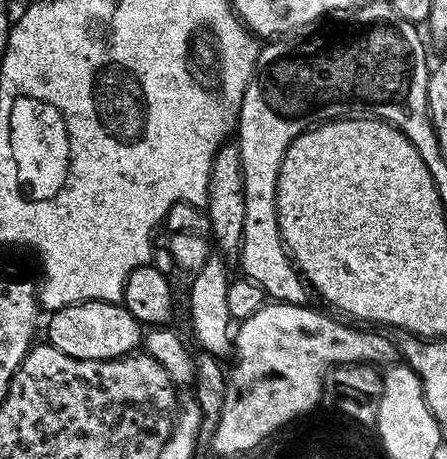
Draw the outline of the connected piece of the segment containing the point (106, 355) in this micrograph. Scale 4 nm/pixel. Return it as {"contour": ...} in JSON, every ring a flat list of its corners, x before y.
{"contour":[[80,301,54,309,48,317,48,344,80,361,116,361,118,357,138,352,143,341,141,322,135,320,124,304,116,301]]}

